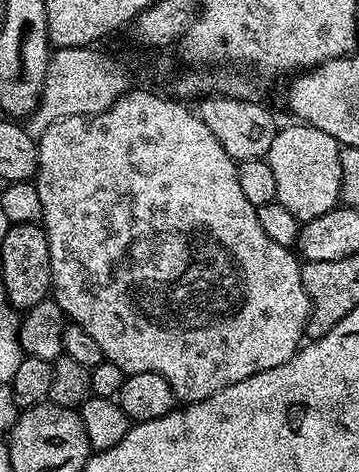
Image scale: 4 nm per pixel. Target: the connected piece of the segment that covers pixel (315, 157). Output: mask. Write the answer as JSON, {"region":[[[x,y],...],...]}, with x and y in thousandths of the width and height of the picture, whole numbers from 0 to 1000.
{"region":[[[811,263],[772,280],[763,303],[752,303],[741,339],[752,345],[752,362],[763,362],[774,394],[769,424],[844,472],[886,464],[886,456],[908,456],[908,447],[939,441],[947,426],[944,328],[953,309],[944,299],[908,286],[908,278],[886,278],[886,269]]]}

